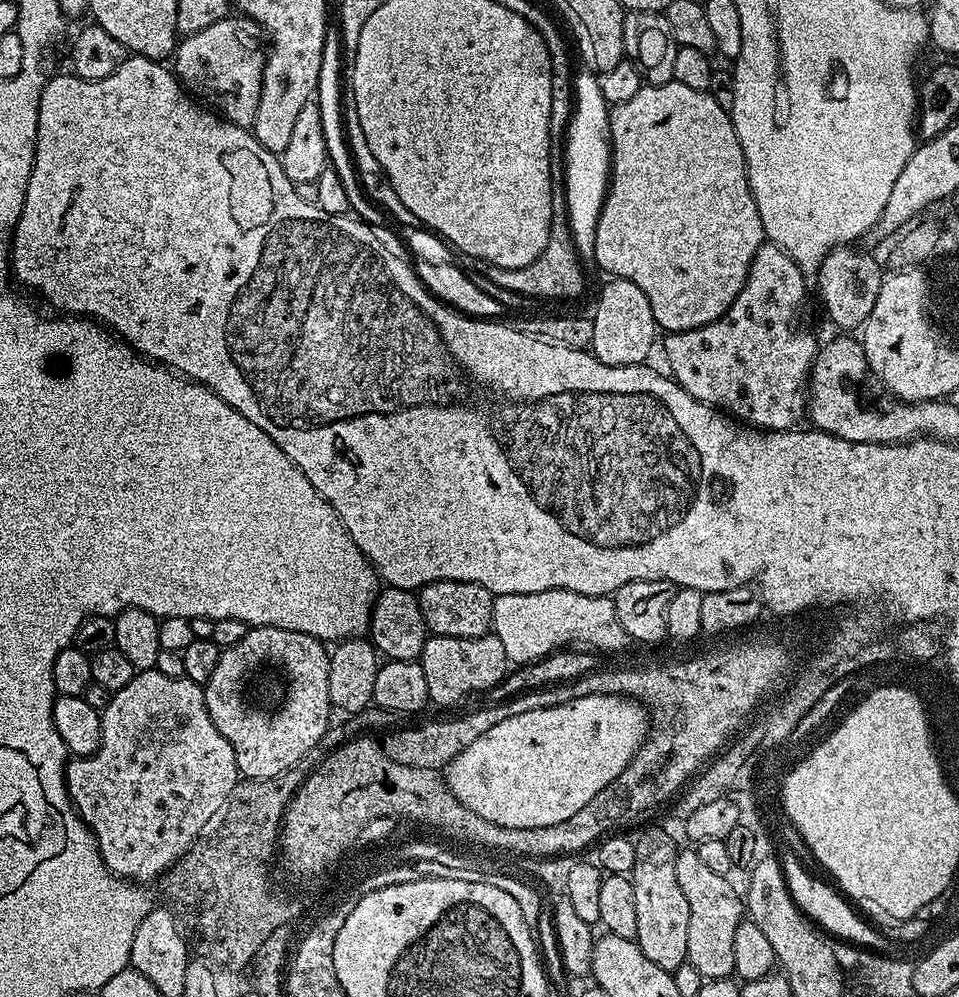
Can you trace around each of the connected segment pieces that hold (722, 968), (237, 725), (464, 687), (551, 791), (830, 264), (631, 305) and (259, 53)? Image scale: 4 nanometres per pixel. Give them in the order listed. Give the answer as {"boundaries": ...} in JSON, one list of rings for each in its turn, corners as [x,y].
{"boundaries":[[[[687,847],[679,849],[675,867],[678,886],[689,902],[687,961],[704,980],[723,980],[734,973],[734,933],[746,916],[744,901],[730,890],[726,876],[714,874],[714,870],[708,869],[702,863],[702,858],[698,858],[695,847]]],[[[255,626],[249,627],[242,642],[221,651],[214,674],[210,674],[208,683],[203,685],[206,710],[214,726],[218,726],[218,734],[230,742],[230,750],[234,750],[236,759],[236,771],[243,779],[274,778],[274,774],[290,770],[298,758],[317,747],[334,715],[330,702],[329,655],[329,649],[310,634]]],[[[495,634],[478,638],[429,635],[418,663],[426,673],[426,690],[433,705],[456,704],[471,692],[495,689],[510,672],[506,650]]],[[[590,694],[565,704],[526,710],[510,718],[502,718],[486,734],[482,734],[466,750],[462,750],[446,766],[446,783],[453,794],[474,814],[507,828],[554,826],[574,818],[586,802],[606,790],[618,774],[629,771],[630,765],[645,743],[650,712],[641,701],[631,696]]],[[[856,246],[831,248],[818,269],[820,276],[820,300],[824,303],[824,312],[837,324],[840,330],[860,330],[870,318],[870,310],[874,310],[874,302],[878,302],[878,290],[882,286],[885,273],[880,272],[880,264],[868,252],[859,252]]],[[[615,278],[600,292],[596,300],[596,312],[591,313],[594,322],[594,338],[590,349],[597,360],[610,366],[626,366],[627,364],[644,364],[652,352],[652,343],[656,340],[658,329],[654,310],[650,310],[650,301],[646,294],[638,290],[638,286],[629,280]]],[[[230,14],[226,18],[214,22],[214,26],[206,26],[206,30],[198,30],[198,34],[183,37],[177,43],[174,53],[176,79],[184,85],[185,92],[240,128],[251,129],[254,114],[258,114],[258,98],[262,98],[266,48],[260,37],[261,32],[262,29],[256,21],[249,20],[243,14]]]]}

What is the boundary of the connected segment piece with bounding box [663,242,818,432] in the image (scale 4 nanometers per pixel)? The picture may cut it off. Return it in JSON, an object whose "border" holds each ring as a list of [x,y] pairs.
{"border":[[[771,242],[761,244],[758,254],[754,254],[754,262],[750,262],[746,282],[742,286],[738,298],[734,298],[734,302],[726,310],[726,314],[722,314],[717,320],[701,328],[686,330],[685,332],[669,332],[663,337],[663,340],[665,339],[664,356],[668,359],[669,369],[667,368],[667,371],[672,379],[682,386],[682,390],[686,390],[686,394],[690,394],[696,400],[701,400],[703,404],[710,404],[717,410],[723,410],[725,413],[731,414],[737,421],[743,422],[745,425],[773,432],[795,429],[799,425],[796,423],[800,419],[803,421],[806,416],[808,377],[812,371],[812,363],[816,361],[818,351],[815,334],[804,325],[804,280],[806,280],[805,273],[801,272],[799,266],[784,253],[784,249]]]}

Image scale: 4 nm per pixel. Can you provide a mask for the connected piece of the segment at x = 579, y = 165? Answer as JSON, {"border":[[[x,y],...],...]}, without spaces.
{"border":[[[585,68],[575,75],[573,95],[572,120],[568,128],[568,144],[564,151],[567,166],[568,225],[581,261],[592,262],[596,258],[594,238],[598,230],[598,218],[604,209],[604,198],[611,175],[610,106],[602,96],[599,77]]]}

